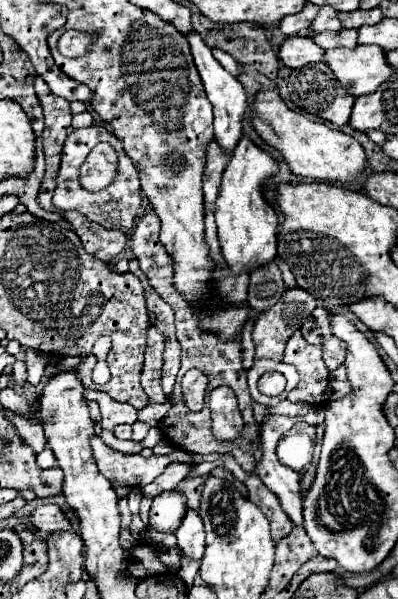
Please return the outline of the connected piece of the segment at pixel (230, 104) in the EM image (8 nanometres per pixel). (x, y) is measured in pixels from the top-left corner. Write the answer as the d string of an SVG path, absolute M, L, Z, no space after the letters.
M192 30L192 32L186 34L186 38L190 42L194 64L196 64L198 72L200 72L202 82L204 82L208 100L214 106L214 136L216 136L216 142L224 150L224 154L230 156L232 150L236 148L236 142L240 142L240 138L242 138L242 116L244 116L244 110L246 110L246 94L244 94L244 88L242 88L242 84L230 72L226 72L220 66L220 62L212 56L210 48L200 38L200 34L196 34Z

